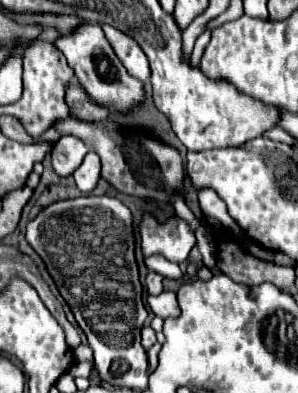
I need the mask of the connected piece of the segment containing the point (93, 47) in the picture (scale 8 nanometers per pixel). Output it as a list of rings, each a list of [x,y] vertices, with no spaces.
[[[91,23],[79,25],[71,33],[57,39],[55,45],[63,51],[63,55],[67,57],[67,63],[75,69],[79,83],[85,87],[91,99],[97,101],[97,105],[113,105],[113,109],[117,111],[129,111],[141,105],[143,85],[141,81],[135,81],[135,77],[129,77],[127,69],[115,57],[115,51],[105,39],[101,25],[91,25]]]

